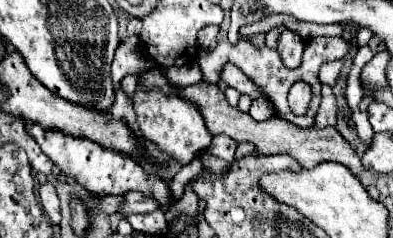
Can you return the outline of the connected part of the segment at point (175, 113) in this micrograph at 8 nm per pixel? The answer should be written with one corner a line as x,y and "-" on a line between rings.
138,86
133,96
137,123
145,139
153,141
163,153
175,159
181,165
193,161
193,157
211,145
211,133
205,127
205,121
195,103
183,99
181,95
167,95
159,89
147,91

